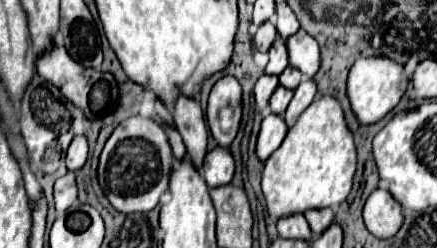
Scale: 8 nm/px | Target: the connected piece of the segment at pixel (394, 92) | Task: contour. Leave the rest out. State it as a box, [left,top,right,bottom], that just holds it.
[346,57,406,125]

